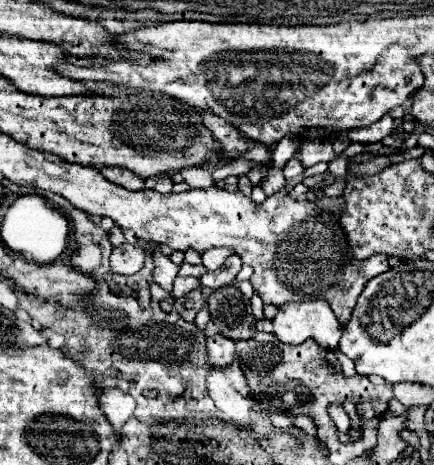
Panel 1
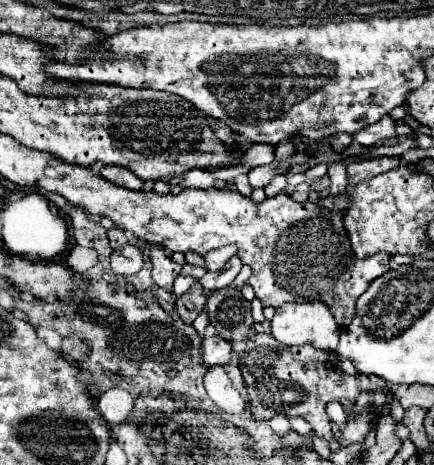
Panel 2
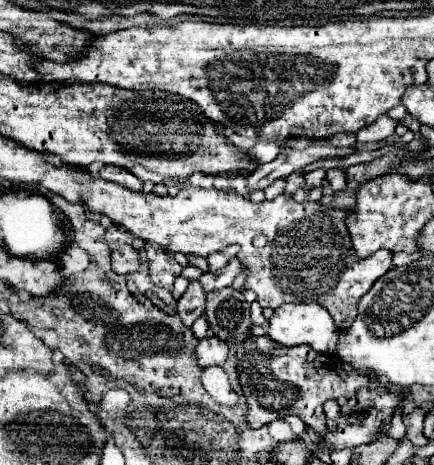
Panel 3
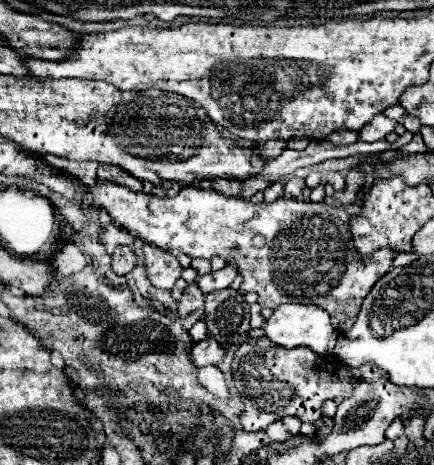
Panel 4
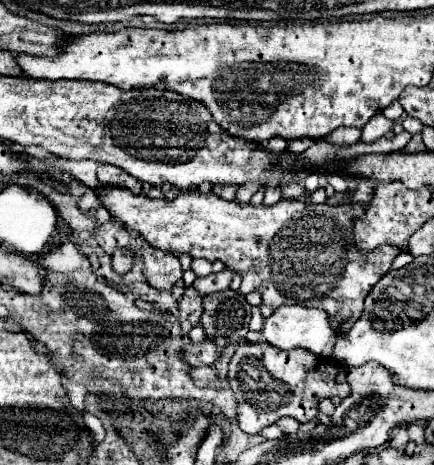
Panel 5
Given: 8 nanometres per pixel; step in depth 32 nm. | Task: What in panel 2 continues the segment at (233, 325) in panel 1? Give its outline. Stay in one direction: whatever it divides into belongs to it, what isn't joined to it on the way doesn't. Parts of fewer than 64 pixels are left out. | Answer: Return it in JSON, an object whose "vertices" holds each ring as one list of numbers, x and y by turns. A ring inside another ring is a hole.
{"vertices":[[220,288,210,292,206,310,210,322,216,326,224,340,238,342,248,340,254,334,254,320,250,314,250,302,238,288]]}

